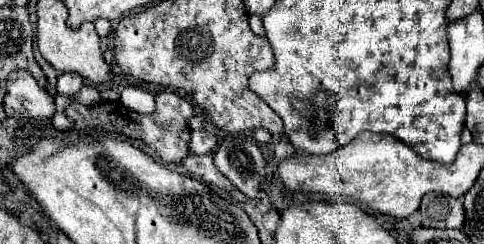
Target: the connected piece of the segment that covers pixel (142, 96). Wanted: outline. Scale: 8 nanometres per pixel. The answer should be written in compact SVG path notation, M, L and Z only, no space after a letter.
M126 86L120 92L120 102L136 112L142 114L150 114L154 112L154 94L144 90L144 88L136 88L136 86Z

